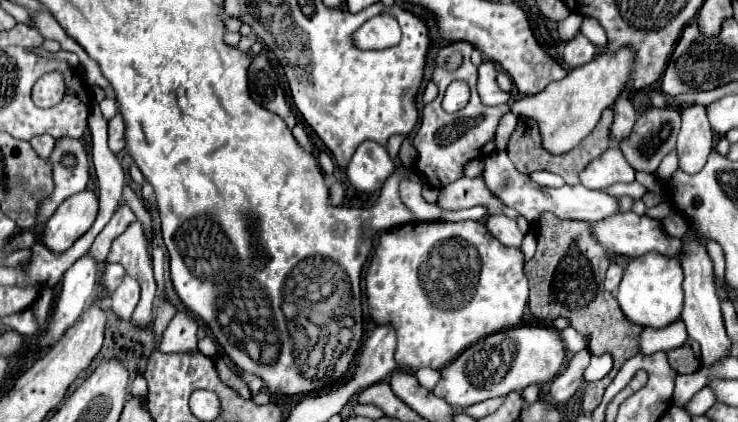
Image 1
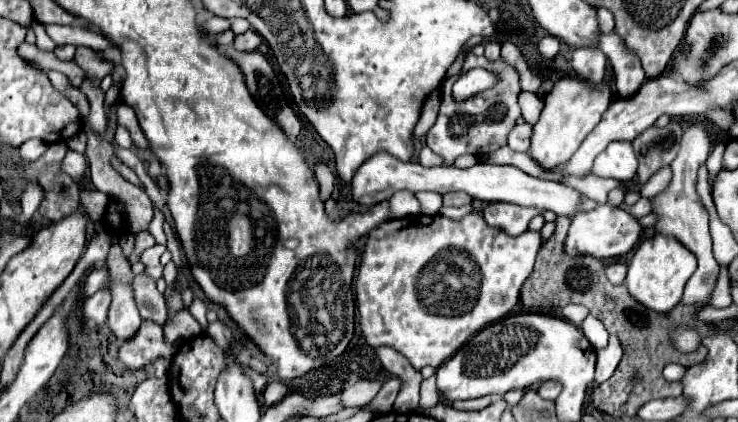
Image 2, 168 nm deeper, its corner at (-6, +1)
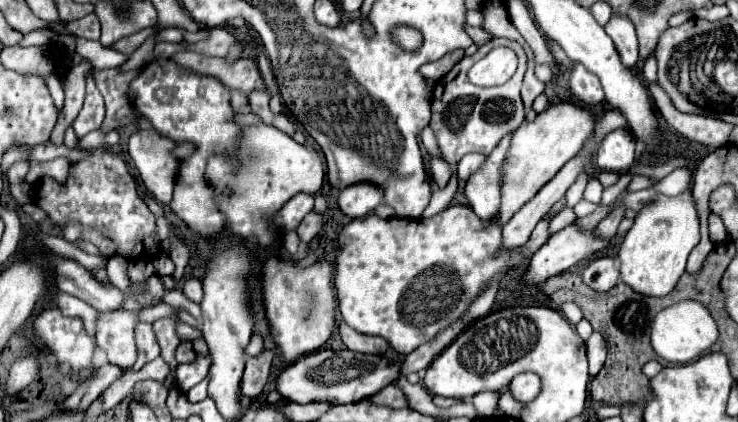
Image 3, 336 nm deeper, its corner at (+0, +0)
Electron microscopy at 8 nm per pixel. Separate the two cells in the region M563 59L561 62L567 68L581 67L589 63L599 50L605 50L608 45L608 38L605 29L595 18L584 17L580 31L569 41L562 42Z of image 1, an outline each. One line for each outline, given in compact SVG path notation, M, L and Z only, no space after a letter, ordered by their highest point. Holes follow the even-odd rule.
M584 17L580 28L581 33L591 40L593 44L599 47L599 50L605 50L608 45L608 38L605 29L595 18Z
M577 31L573 39L564 41L561 45L563 45L563 59L560 60L570 69L589 63L599 52L599 47L588 40L581 31Z

